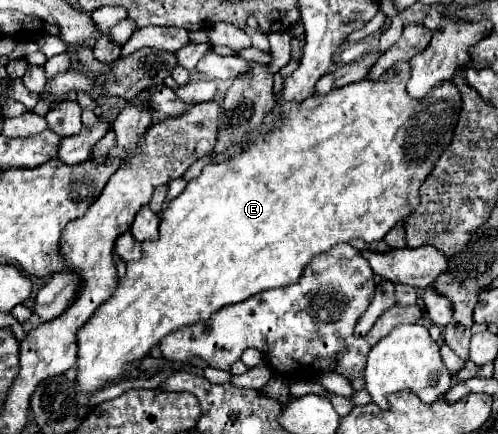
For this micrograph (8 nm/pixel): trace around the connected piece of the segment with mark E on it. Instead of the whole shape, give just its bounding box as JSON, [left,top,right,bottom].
[75,62,461,396]

